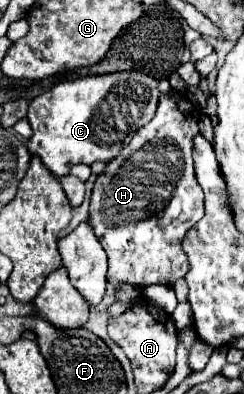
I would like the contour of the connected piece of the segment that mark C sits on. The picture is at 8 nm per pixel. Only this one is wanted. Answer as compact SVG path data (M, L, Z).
M117 71L107 75L89 75L73 81L63 81L31 101L27 121L33 129L33 135L27 141L27 149L31 155L39 157L41 163L49 169L49 173L55 175L57 179L69 175L71 167L77 163L85 165L93 165L95 161L109 163L123 151L125 145L129 145L135 131L155 117L157 101L159 101L157 81L141 71Z

